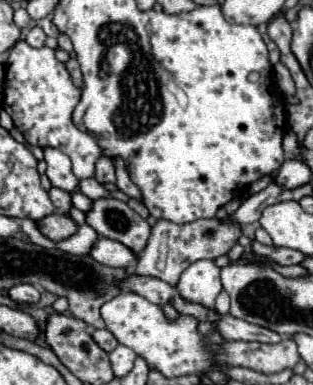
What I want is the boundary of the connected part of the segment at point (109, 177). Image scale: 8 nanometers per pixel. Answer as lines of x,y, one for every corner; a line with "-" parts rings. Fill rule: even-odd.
101,156
101,158
97,160
97,166
95,166
95,180
101,182
101,184
115,182
115,166
113,166
113,158

